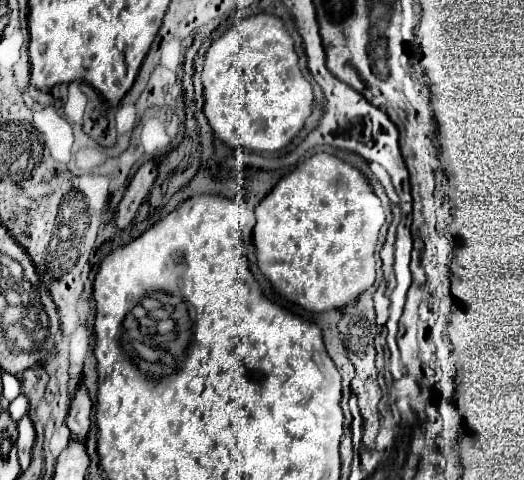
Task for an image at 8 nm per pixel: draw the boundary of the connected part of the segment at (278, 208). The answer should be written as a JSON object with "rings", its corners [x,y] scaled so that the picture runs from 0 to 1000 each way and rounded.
{"rings":[[[597,321],[559,358],[540,367],[525,392],[487,433],[490,467],[483,504],[494,563],[536,617],[590,650],[658,642],[716,588],[716,508],[735,463],[735,438],[700,371],[670,342],[635,321]]]}

